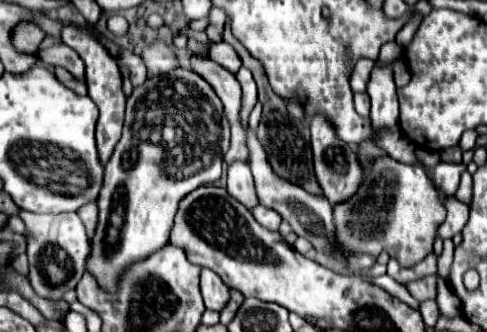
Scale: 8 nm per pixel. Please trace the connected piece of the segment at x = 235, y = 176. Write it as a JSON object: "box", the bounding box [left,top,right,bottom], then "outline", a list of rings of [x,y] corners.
{"box":[227,161,257,209],"outline":[[[233,161],[227,171],[227,191],[233,195],[239,203],[243,203],[247,209],[255,207],[257,195],[255,195],[255,185],[253,185],[253,175],[249,169],[247,161]]]}

